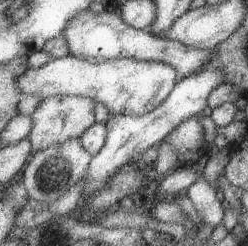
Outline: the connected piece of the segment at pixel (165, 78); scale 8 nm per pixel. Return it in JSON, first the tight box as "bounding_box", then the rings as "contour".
{"bounding_box":[16,55,177,116],"contour":[[[66,55],[50,59],[43,66],[27,68],[16,78],[16,88],[26,96],[46,98],[52,95],[80,95],[103,104],[109,114],[142,116],[160,106],[172,90],[177,73],[170,64],[133,58],[88,62]]]}

